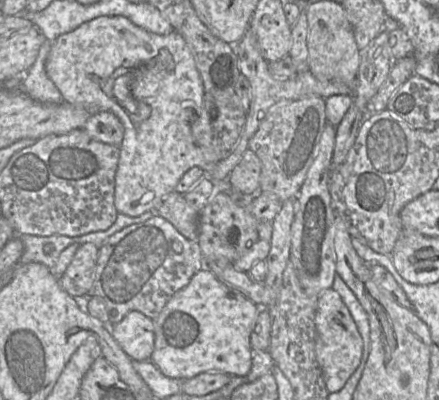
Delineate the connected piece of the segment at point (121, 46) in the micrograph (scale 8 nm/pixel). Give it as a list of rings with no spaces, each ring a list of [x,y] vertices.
[[[100,16],[81,24],[75,30],[62,34],[57,39],[50,42],[51,49],[45,63],[46,73],[60,91],[64,101],[74,106],[84,107],[92,114],[98,111],[112,112],[123,124],[124,137],[119,146],[120,157],[115,174],[114,203],[118,213],[130,217],[137,217],[146,211],[157,209],[162,200],[168,194],[175,191],[183,175],[193,167],[200,167],[205,172],[206,176],[211,175],[211,171],[216,163],[210,162],[205,158],[202,150],[195,142],[192,131],[192,123],[198,120],[198,117],[201,115],[201,110],[203,109],[205,90],[194,57],[184,38],[177,31],[173,30],[167,35],[159,35],[136,26],[124,16]]]

